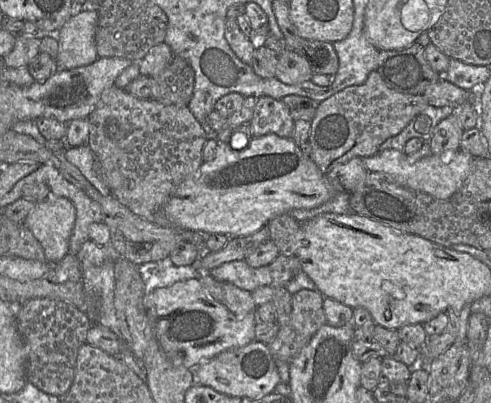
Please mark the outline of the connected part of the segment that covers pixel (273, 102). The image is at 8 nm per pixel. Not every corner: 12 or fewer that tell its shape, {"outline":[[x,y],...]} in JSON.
{"outline":[[257,98],[250,125],[255,137],[292,138],[294,120],[281,99]]}

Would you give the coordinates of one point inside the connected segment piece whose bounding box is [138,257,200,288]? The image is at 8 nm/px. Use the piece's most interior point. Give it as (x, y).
(168, 273)

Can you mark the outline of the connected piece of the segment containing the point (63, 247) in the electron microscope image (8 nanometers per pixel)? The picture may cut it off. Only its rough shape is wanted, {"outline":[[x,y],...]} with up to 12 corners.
{"outline":[[70,200],[35,203],[23,222],[48,263],[69,253],[76,211]]}

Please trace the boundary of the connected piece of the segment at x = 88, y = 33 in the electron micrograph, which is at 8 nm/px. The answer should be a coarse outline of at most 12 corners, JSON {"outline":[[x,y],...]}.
{"outline":[[80,11],[57,31],[58,70],[98,59],[98,11]]}

